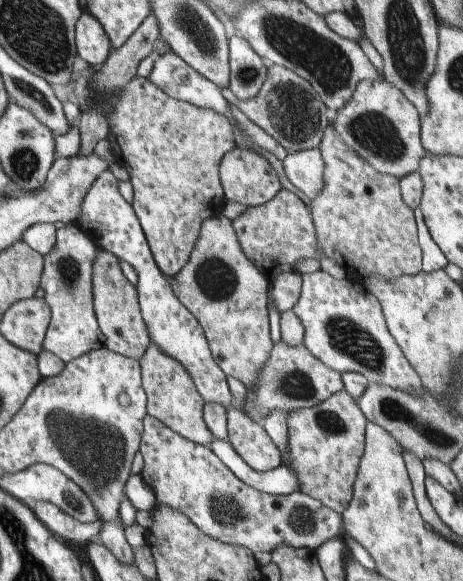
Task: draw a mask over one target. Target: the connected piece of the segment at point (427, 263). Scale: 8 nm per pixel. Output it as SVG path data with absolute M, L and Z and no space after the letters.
M419 207L412 210L414 212L414 221L417 229L417 242L421 250L421 271L423 273L443 270L447 265L447 259L429 234L426 224L424 223Z

